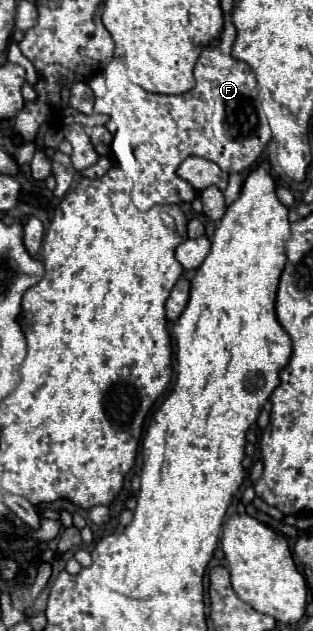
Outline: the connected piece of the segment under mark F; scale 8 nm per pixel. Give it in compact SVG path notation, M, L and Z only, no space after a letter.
M226 18L223 27L218 46L214 46L214 48L208 48L208 46L206 46L206 48L202 50L202 54L200 54L200 58L198 58L198 62L196 62L196 68L194 68L196 86L194 86L190 92L180 94L180 96L164 96L164 94L152 94L152 92L146 92L144 88L140 88L140 86L128 82L128 84L118 92L118 98L101 98L99 100L102 102L101 106L103 104L104 107L109 108L106 109L104 113L110 116L110 120L105 126L113 135L112 154L114 154L118 166L120 166L120 168L122 168L122 170L124 170L124 172L134 180L134 188L132 188L132 194L130 194L130 196L132 196L132 202L136 204L136 208L140 208L140 210L148 210L148 208L152 208L152 206L156 206L156 204L180 204L180 202L190 202L190 200L194 198L194 190L192 190L192 186L190 186L188 182L184 182L182 178L176 178L176 168L178 168L178 164L180 164L184 158L188 158L188 156L202 156L202 158L210 158L212 162L216 162L216 164L218 164L224 172L228 172L228 174L232 174L232 172L244 172L244 170L248 170L248 168L250 168L250 166L260 158L260 154L264 152L268 140L272 138L268 118L266 118L266 114L264 114L264 110L262 110L262 98L258 96L256 74L254 74L254 70L252 70L246 62L232 58L231 50L237 35L236 28L234 24L232 24L230 18Z

